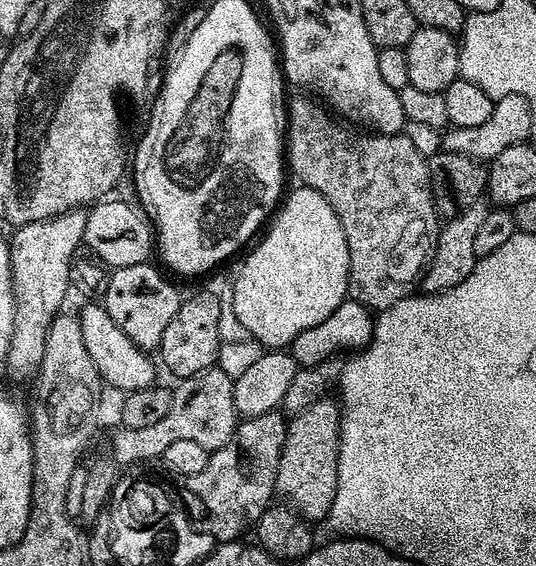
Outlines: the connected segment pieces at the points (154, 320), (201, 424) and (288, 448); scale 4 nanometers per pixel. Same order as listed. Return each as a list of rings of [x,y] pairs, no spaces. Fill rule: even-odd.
[[[155,263],[135,264],[125,268],[115,269],[108,277],[108,285],[102,297],[102,307],[114,318],[114,322],[124,333],[134,341],[134,343],[145,350],[159,349],[162,342],[162,333],[166,330],[166,325],[170,323],[170,318],[178,314],[178,306],[182,299],[182,293],[163,276],[165,273],[154,266]]]
[[[217,366],[190,374],[179,381],[180,385],[172,388],[170,411],[166,418],[154,422],[154,426],[141,428],[117,427],[112,436],[111,455],[117,464],[127,466],[139,460],[152,460],[163,457],[166,446],[174,442],[198,442],[198,446],[215,450],[226,446],[234,434],[238,423],[238,413],[234,406],[234,380]]]
[[[335,399],[314,402],[287,421],[288,433],[276,471],[276,492],[305,520],[323,521],[328,515],[338,482],[340,457],[340,406]]]

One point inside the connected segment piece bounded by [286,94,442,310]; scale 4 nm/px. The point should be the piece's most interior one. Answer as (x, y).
(379, 186)

